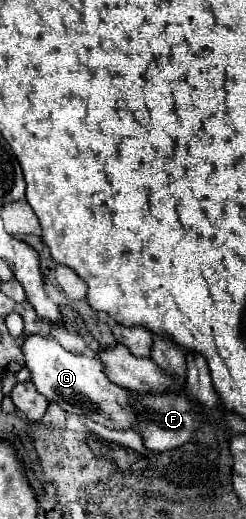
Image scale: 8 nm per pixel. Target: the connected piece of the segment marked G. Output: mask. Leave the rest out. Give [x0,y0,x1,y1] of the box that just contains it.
[22,334,136,430]

